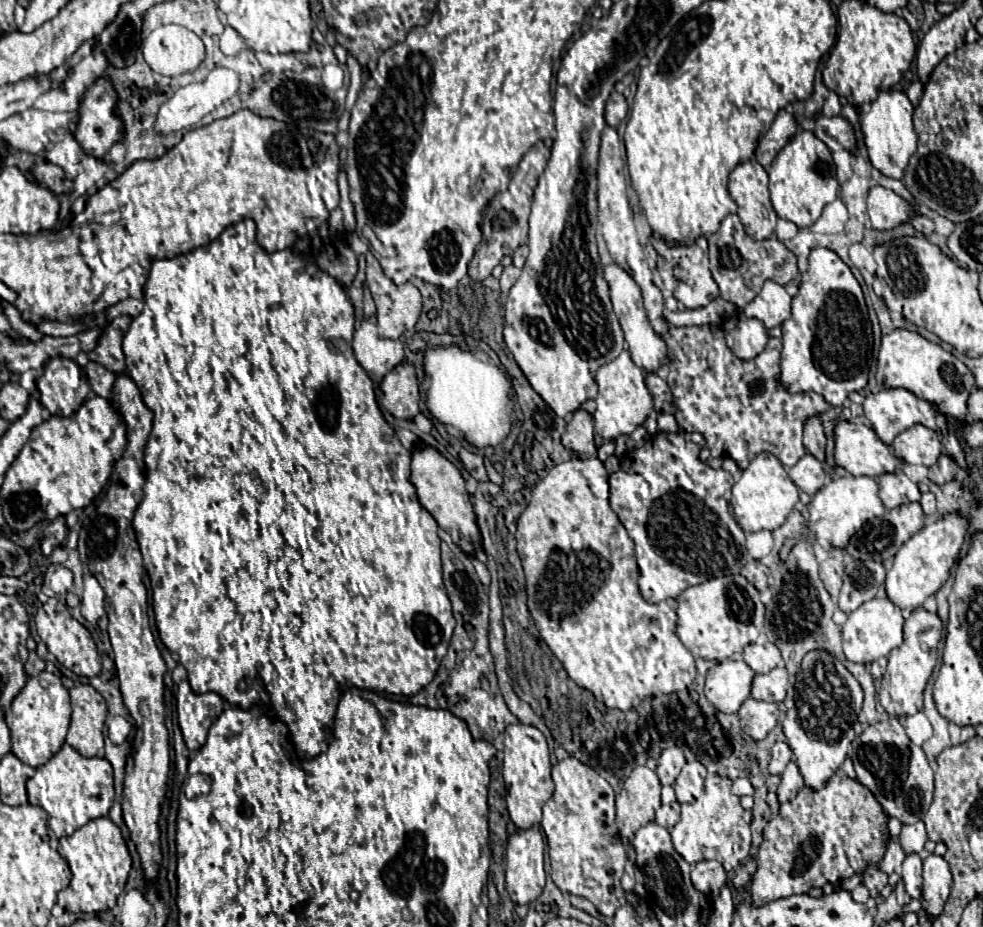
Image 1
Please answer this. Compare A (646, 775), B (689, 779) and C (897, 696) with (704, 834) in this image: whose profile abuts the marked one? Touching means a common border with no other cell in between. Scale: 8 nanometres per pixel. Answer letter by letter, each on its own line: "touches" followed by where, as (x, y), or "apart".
A: touches (655, 811)
B: touches (697, 797)
C: apart

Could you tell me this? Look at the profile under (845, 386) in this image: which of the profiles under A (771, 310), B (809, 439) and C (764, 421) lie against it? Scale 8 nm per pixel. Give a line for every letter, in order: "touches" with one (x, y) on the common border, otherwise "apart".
A: touches (790, 313)
B: apart
C: touches (799, 391)

